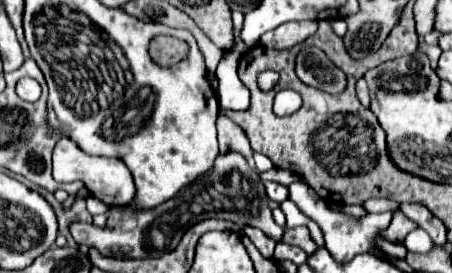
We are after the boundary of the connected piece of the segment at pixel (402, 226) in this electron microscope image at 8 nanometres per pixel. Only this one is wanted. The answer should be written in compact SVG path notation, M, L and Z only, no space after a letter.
M397 209L395 215L393 215L391 225L389 225L387 229L383 229L381 235L383 235L387 241L391 241L391 243L403 243L405 235L407 235L411 229L415 229L415 227L417 227L417 225L415 225L411 219L407 219L407 217Z

